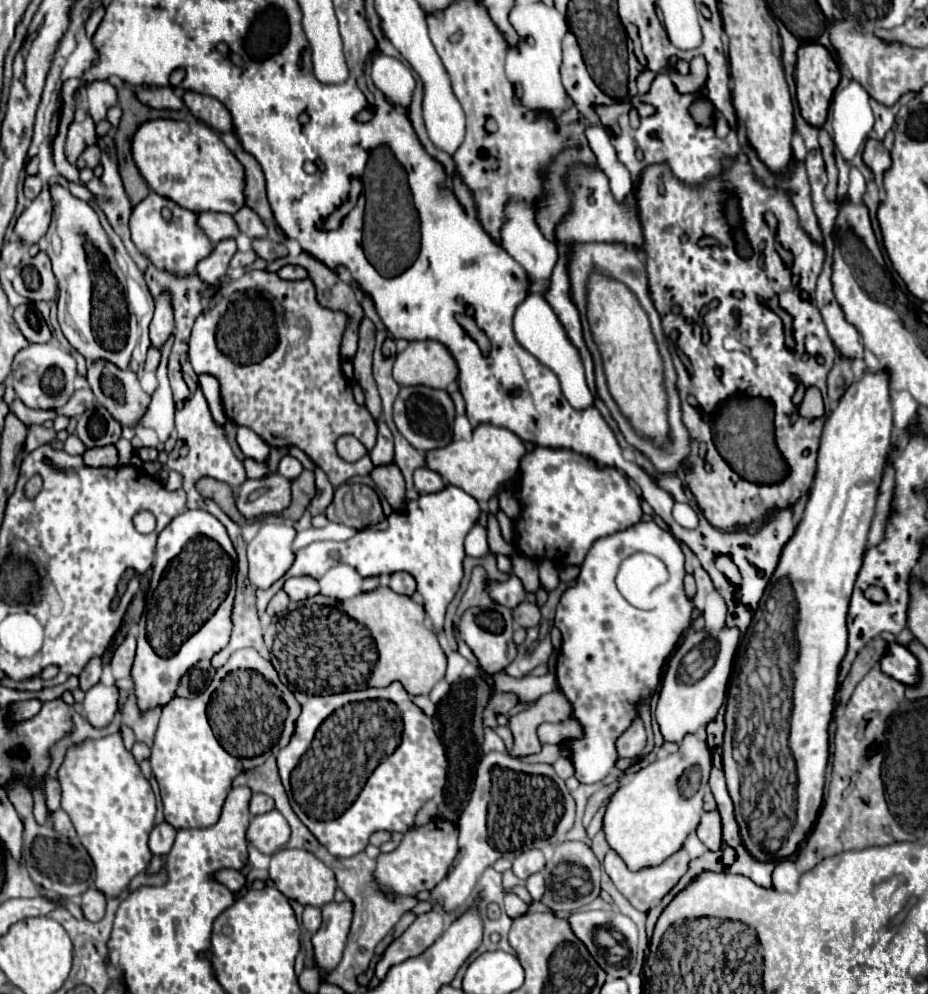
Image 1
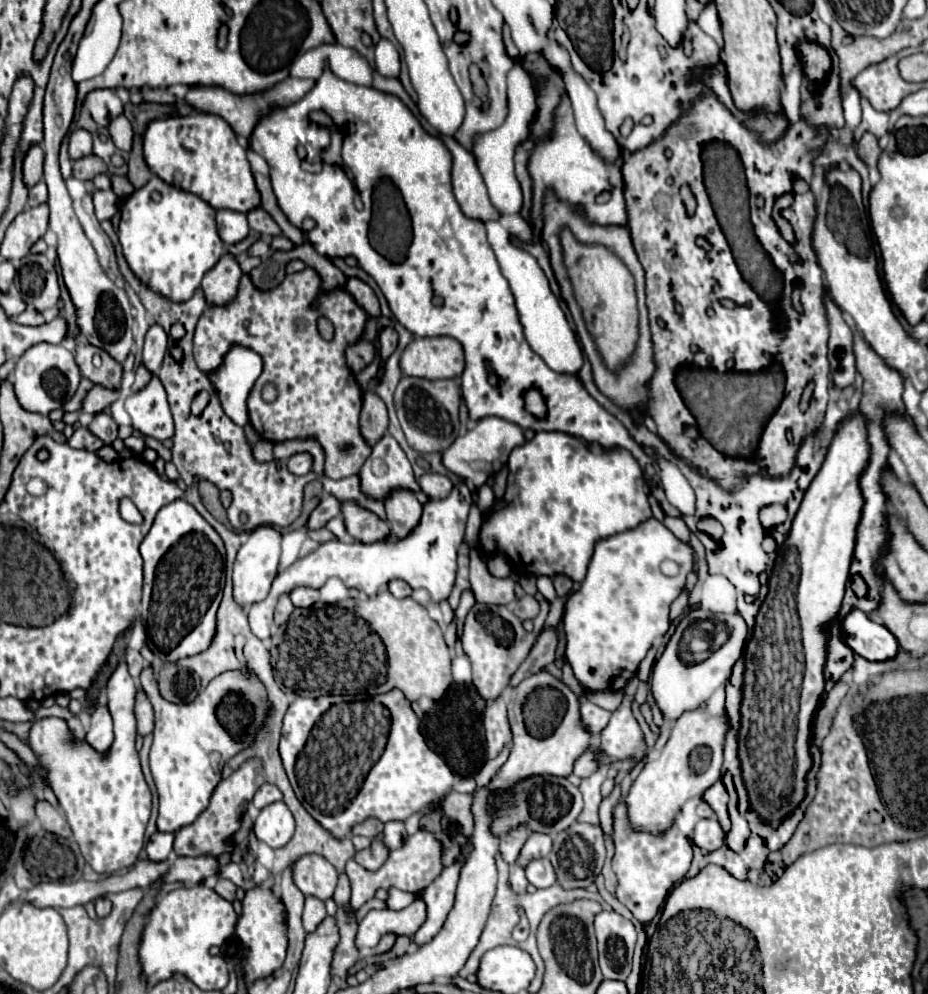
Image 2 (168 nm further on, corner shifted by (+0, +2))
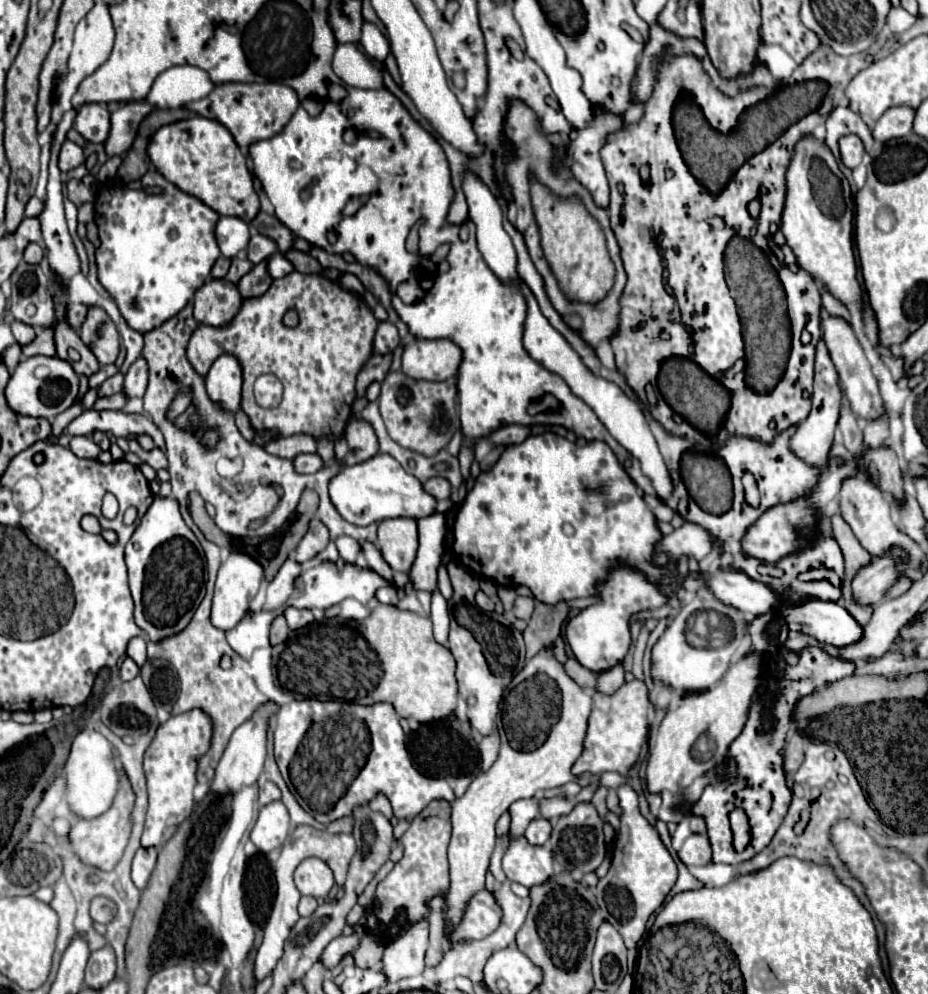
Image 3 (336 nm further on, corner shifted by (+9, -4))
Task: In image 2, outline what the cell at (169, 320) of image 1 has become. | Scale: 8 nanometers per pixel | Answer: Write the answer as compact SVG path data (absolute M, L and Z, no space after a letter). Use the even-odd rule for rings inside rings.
M151 325L145 335L145 347L143 347L143 365L153 375L159 373L163 357L167 353L167 333L159 325Z

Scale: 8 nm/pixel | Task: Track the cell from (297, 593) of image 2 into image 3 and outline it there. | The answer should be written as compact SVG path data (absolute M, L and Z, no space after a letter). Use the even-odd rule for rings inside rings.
M286 607L284 617L286 617L286 621L288 621L288 627L290 627L290 629L304 627L306 623L312 623L312 619L314 619L310 609L296 609L296 607Z

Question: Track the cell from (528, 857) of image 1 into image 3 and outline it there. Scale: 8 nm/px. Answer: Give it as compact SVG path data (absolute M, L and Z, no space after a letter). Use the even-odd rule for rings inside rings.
M534 819L524 837L530 845L544 845L550 839L550 831L552 831L552 823L546 823L546 819Z

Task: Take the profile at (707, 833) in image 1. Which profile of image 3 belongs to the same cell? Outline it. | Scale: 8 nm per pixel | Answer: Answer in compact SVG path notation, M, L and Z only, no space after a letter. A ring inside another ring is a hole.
M692 833L682 849L678 851L678 857L682 863L686 863L688 867L690 865L706 865L710 863L710 857L712 857L712 849L710 849L710 841L708 841L708 835L704 833Z

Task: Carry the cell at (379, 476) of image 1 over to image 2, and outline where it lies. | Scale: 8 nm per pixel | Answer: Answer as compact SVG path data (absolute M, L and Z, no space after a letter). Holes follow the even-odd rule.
M407 489L393 491L385 499L385 509L393 537L407 537L407 533L411 533L411 529L419 523L423 511L417 497Z

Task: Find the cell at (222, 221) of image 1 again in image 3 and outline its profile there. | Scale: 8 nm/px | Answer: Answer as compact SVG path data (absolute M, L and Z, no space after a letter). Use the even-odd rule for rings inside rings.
M220 217L216 223L216 241L224 257L234 257L238 251L246 249L250 239L248 223L238 217Z

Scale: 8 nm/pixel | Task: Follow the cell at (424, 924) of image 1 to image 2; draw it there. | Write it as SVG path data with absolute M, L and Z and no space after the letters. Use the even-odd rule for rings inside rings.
M415 899L409 907L401 911L371 909L357 927L355 947L359 951L363 951L365 947L371 949L379 943L379 939L385 933L413 937L413 933L423 925L423 921L425 921L425 903L421 899Z

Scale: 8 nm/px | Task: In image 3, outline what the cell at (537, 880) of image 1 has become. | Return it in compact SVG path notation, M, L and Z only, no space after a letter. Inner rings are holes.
M524 837L510 839L506 855L502 859L502 869L510 881L524 887L534 887L546 883L554 873L554 861L550 849L530 847Z

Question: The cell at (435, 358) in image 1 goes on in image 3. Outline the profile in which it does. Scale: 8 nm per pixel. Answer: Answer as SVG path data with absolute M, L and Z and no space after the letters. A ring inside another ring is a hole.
M418 339L404 347L402 371L412 379L446 381L458 373L462 351L448 339Z

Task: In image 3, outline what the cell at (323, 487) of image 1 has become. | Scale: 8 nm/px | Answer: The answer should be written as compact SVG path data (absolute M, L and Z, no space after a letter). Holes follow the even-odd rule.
M312 519L310 527L308 527L308 533L302 537L302 541L300 541L298 549L296 549L294 559L298 563L304 563L306 559L310 559L316 553L320 553L328 545L328 541L330 541L328 527L320 519Z

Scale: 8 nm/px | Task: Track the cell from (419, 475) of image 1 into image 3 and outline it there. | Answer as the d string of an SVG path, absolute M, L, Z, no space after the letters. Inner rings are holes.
M444 477L428 479L422 487L424 487L424 491L430 493L436 501L444 501L444 499L448 499L448 495L450 495L450 483L448 483Z

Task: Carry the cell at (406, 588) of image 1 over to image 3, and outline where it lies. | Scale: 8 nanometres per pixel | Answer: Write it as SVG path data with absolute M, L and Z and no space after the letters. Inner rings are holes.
M382 587L382 589L378 589L376 591L376 599L380 603L386 603L386 605L398 605L398 601L400 601L394 587Z

